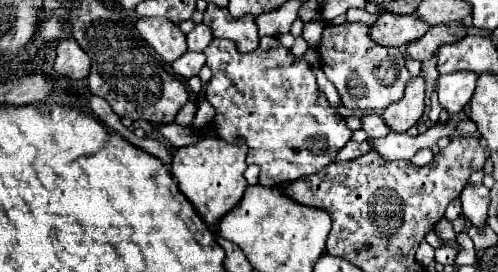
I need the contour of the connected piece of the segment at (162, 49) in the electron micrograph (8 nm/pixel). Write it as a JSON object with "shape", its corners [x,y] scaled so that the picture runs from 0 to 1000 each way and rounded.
{"shape":[[[283,63],[271,85],[279,129],[335,224],[347,232],[376,188],[371,121],[335,63]]]}

